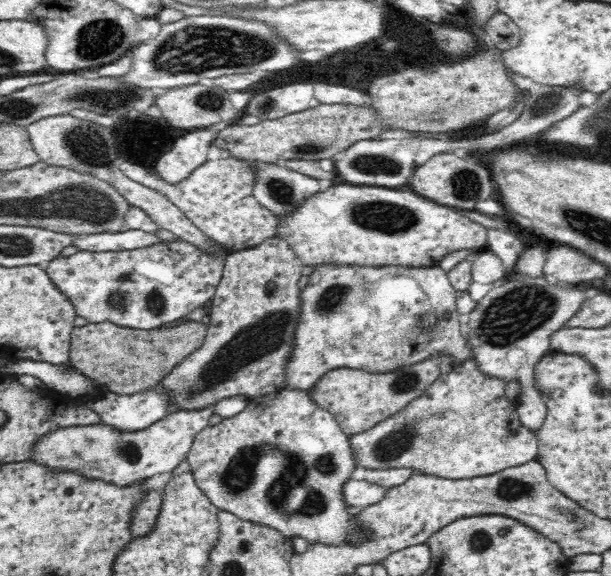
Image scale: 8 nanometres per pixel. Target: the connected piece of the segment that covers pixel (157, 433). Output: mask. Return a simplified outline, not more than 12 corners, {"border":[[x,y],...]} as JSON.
{"border":[[214,405],[143,430],[59,426],[25,461],[117,487],[171,473]]}

